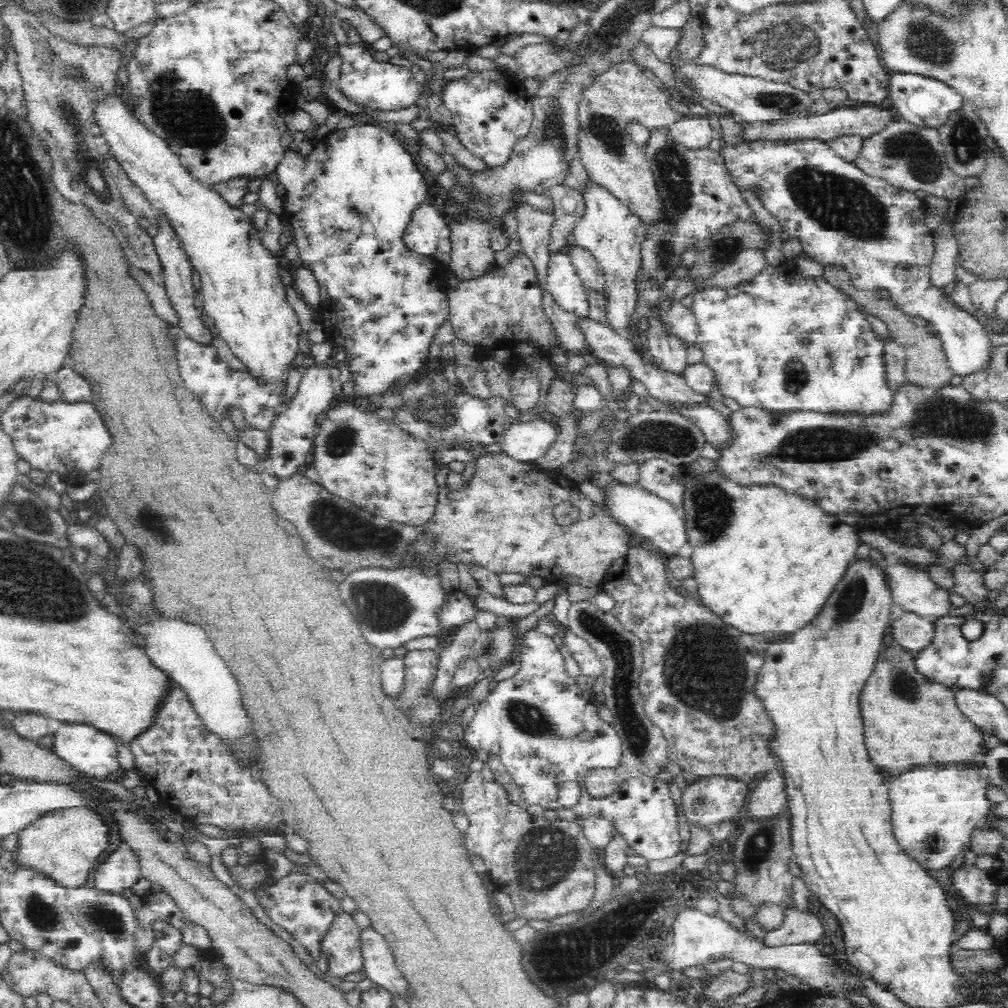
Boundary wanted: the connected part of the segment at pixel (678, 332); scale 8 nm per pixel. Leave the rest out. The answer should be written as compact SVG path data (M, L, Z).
M675 300L662 314L665 328L674 335L679 341L687 345L696 342L698 334L698 323L695 315L687 305L682 304L680 300Z

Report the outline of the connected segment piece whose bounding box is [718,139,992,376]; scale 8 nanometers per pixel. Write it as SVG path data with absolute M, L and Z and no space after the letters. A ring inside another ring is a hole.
M821 140L725 143L718 152L718 158L722 159L730 175L730 182L743 194L756 196L762 206L779 220L782 230L800 241L804 257L825 268L843 268L854 288L868 292L884 291L889 294L886 298L902 314L922 324L934 326L937 330L935 336L941 342L954 375L964 376L981 370L980 366L988 358L988 348L992 347L982 331L982 324L975 315L954 304L949 287L940 288L932 283L936 239L932 230L924 224L927 216L925 200L909 190L896 188L884 179L866 174L852 161L838 156L829 144Z

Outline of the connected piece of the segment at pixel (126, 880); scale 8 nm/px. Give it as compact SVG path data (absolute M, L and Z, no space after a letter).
M122 844L116 849L103 864L94 869L94 887L102 892L121 894L125 888L138 886L141 878L141 867L138 855L130 845Z

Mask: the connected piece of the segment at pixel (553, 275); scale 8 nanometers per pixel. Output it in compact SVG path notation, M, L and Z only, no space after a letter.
M564 251L550 258L548 290L559 308L572 313L575 317L588 317L589 303L586 291L576 275L572 261Z

